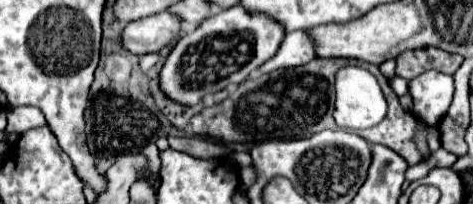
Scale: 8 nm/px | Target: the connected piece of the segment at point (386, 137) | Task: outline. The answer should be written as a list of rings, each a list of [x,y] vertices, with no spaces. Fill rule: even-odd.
[[[366,63],[364,67],[378,79],[384,97],[388,101],[388,115],[380,125],[366,129],[362,137],[368,143],[380,143],[390,147],[400,157],[404,157],[408,165],[420,163],[424,157],[414,139],[416,139],[416,131],[422,127],[422,121],[418,121],[418,117],[414,117],[410,111],[402,109],[402,105],[398,103],[398,95],[392,91],[392,87],[388,85],[388,79],[378,71],[376,65]]]

